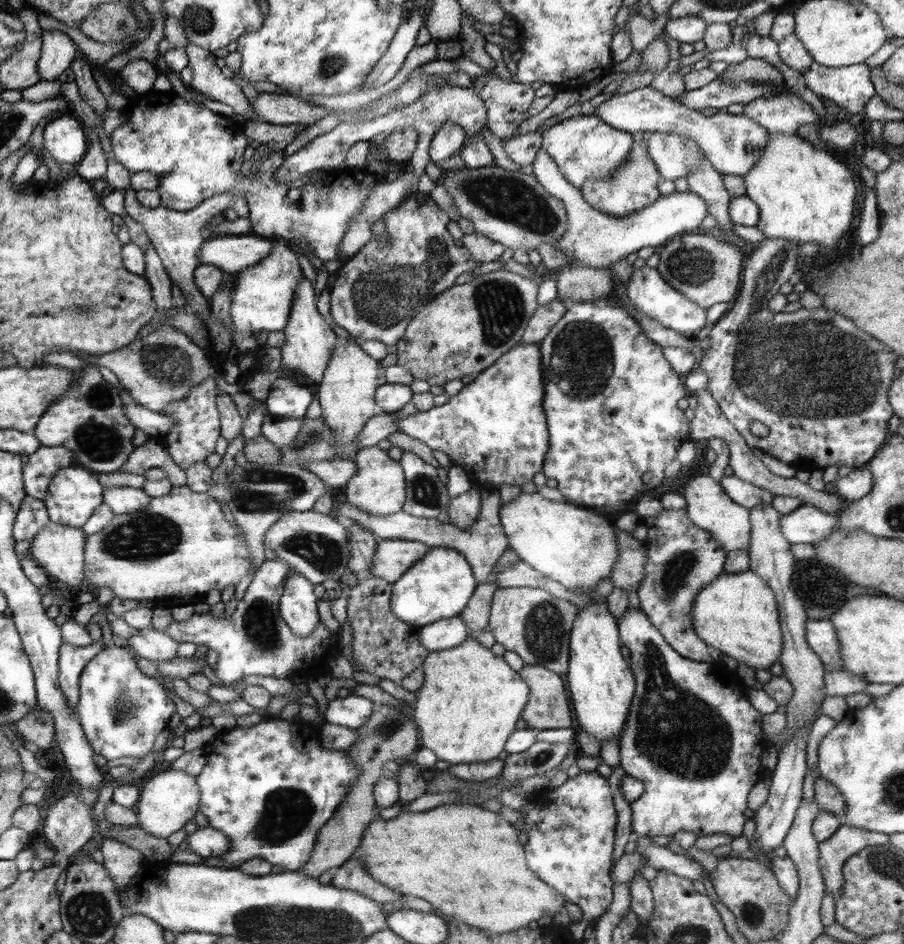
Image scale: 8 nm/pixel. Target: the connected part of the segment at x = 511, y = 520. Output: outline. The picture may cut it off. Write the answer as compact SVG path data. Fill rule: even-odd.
M521 492L510 503L502 504L499 510L502 526L509 540L509 548L517 552L522 562L541 572L546 578L560 582L567 590L589 590L603 578L611 576L619 557L615 525L612 521L590 509L578 507L568 501L557 502L542 497L538 492Z

